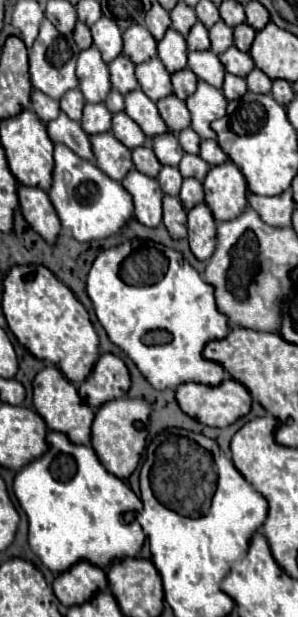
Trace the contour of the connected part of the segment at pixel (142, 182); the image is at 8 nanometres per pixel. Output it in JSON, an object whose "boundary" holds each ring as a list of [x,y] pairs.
{"boundary":[[[131,169],[121,185],[131,193],[135,203],[135,219],[147,227],[157,227],[161,223],[161,199],[163,191],[157,179]]]}

